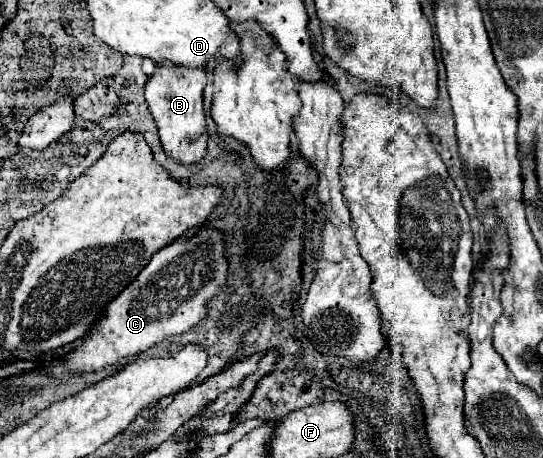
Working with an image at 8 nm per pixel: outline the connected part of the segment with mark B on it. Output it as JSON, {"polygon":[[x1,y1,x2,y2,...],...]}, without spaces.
{"polygon":[[156,65,154,77,146,83,146,105,156,121,162,149,168,157,182,165,196,165,206,155,206,117,202,109,202,91,208,73,204,69,184,69,174,65]]}

